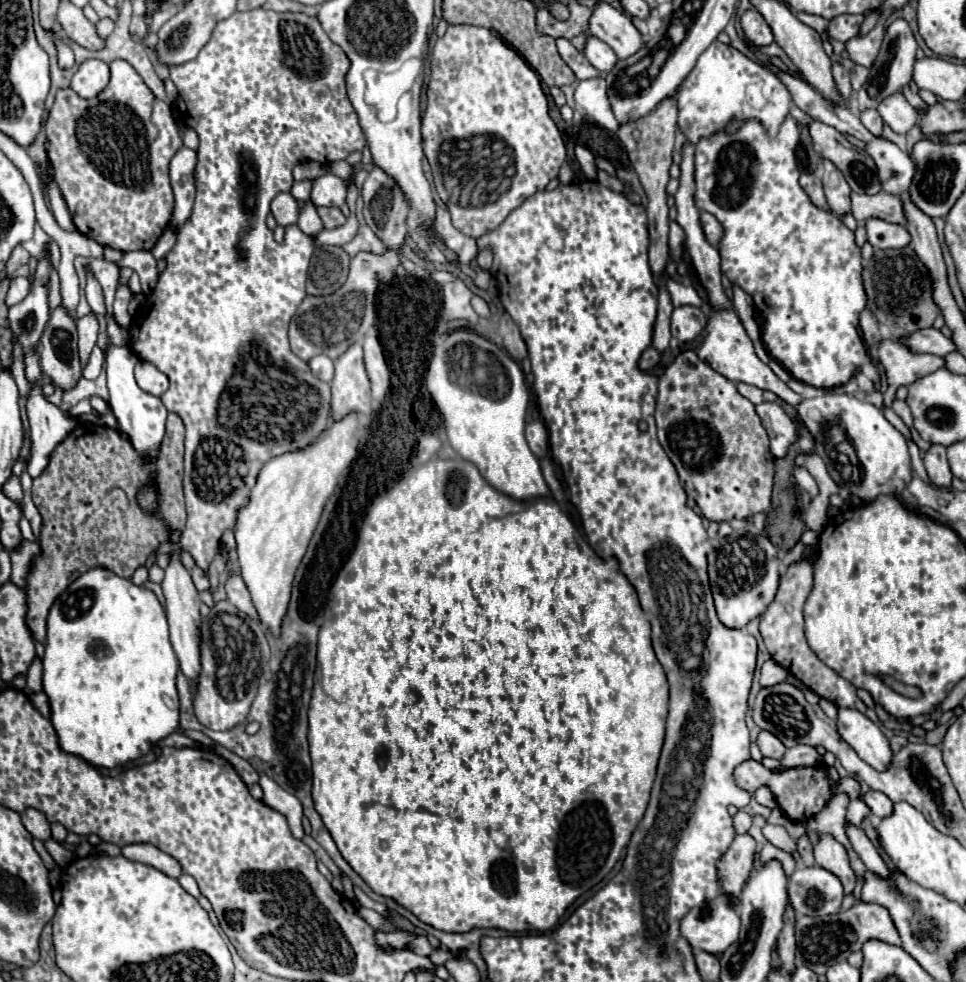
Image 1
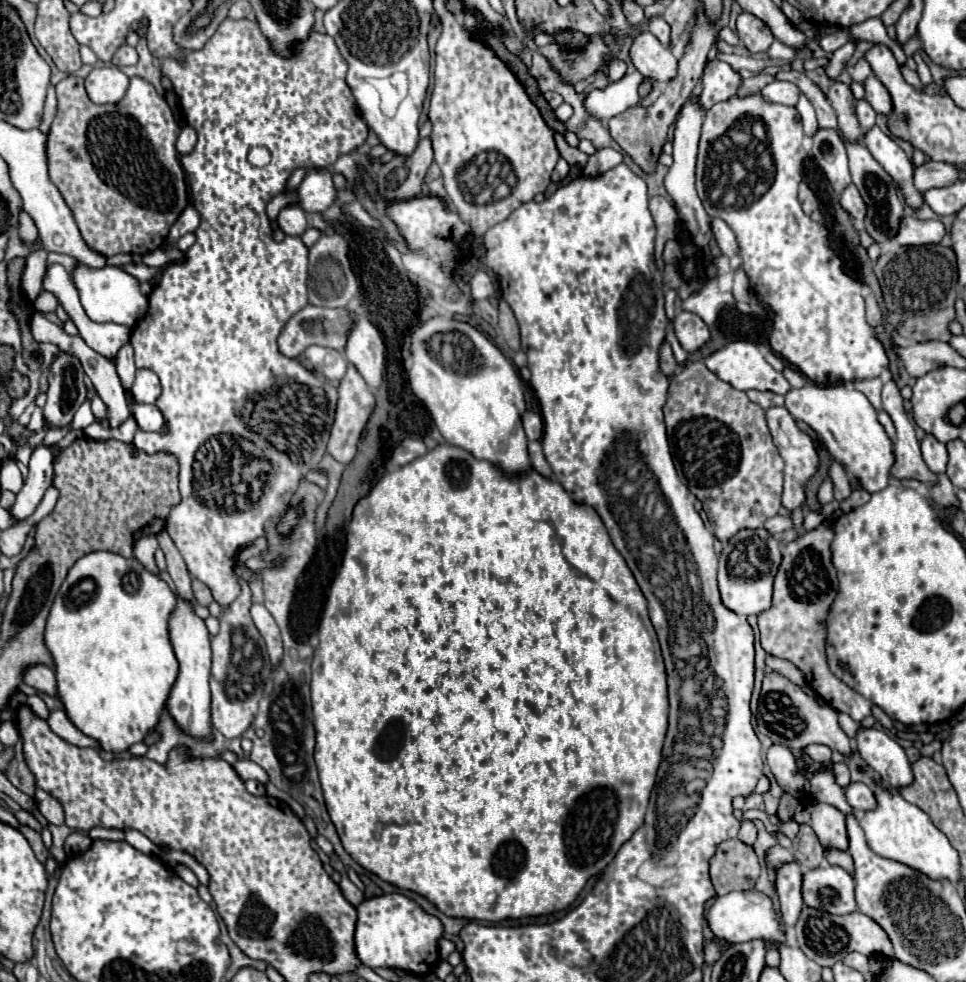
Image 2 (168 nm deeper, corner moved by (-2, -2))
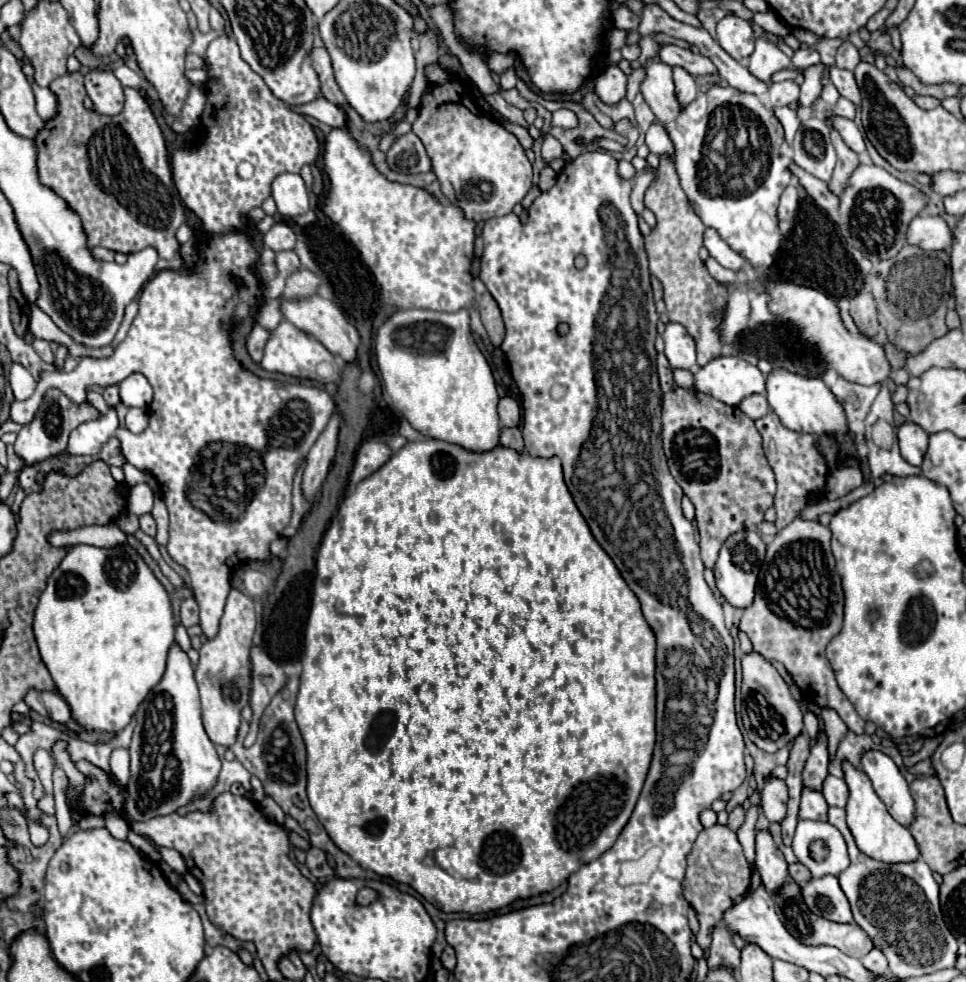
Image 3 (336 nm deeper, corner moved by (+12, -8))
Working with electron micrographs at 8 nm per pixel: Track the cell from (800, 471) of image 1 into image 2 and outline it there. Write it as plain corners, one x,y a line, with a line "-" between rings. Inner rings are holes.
824,479
822,481
822,485
820,485
820,489
818,489
818,501
822,503
822,505
826,505
826,503
830,503
834,497
832,497
832,481
830,479

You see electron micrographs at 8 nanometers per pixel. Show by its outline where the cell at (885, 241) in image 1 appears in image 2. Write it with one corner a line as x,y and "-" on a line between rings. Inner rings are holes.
904,217
900,221
894,241
898,245
928,245
938,243
944,237
946,229
940,221
922,221
916,217

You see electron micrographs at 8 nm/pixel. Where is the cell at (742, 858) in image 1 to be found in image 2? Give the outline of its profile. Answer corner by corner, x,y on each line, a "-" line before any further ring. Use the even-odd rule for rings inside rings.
744,821
744,823
742,823
742,827
740,827
740,831
738,831
738,839
740,839
742,843
750,845
750,847
756,843
756,827
754,827
752,821

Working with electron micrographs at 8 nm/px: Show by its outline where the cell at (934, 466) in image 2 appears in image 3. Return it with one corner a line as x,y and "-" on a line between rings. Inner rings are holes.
906,421
898,427
898,445
900,445
902,457
910,465
918,467
922,463
926,447
928,447
928,433
914,421

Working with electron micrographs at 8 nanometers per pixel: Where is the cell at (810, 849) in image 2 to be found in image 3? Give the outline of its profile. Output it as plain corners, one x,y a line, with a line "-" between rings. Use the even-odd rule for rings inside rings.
794,863
794,865
790,865
790,867
788,867
788,873
790,873
790,877
792,877
796,883
800,883
800,885
804,885
804,883
808,883
808,881
812,879
810,871
808,871
802,863

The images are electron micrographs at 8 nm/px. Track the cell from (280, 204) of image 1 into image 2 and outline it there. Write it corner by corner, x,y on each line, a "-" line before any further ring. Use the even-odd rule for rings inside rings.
288,205
280,211
278,215
278,227
286,233
286,235
302,235
306,231
306,217
304,211
298,205

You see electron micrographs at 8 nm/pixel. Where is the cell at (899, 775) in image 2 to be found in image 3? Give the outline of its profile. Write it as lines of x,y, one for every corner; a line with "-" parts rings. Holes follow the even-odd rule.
870,751
862,757
862,769
870,777
876,795
888,807
888,813
900,825
910,827
916,817
916,807
908,783
894,761
880,751

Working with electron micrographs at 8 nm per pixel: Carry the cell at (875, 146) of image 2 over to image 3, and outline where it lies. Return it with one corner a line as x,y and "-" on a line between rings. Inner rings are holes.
832,115
832,117
830,117
830,125
840,133
840,137
844,139
844,143
846,143
852,151
856,151
856,153
864,153
864,151
866,151
866,147
864,147
864,139
862,139
862,133
858,131
858,127
854,125
852,119

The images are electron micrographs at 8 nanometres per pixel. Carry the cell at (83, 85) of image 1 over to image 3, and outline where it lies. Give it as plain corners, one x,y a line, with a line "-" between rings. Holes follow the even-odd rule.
90,71
84,77
94,109
102,115
118,115
124,107
124,87
110,71

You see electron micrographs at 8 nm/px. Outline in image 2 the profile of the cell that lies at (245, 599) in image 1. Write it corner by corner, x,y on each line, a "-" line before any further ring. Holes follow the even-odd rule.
252,603
250,607
250,615
254,619
254,625
258,627
260,635
264,637
266,641
266,647
268,647
268,655
272,659
272,665
276,667
280,657
282,657
282,639
280,639
280,629
276,625
276,621
272,619
272,615
268,613
268,609
260,603

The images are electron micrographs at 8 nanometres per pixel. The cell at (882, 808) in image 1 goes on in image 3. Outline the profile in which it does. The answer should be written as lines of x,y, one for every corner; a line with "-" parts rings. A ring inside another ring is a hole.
828,775
822,783
822,795
826,797
828,805
844,807
846,801
848,801
848,785
844,783
844,779

